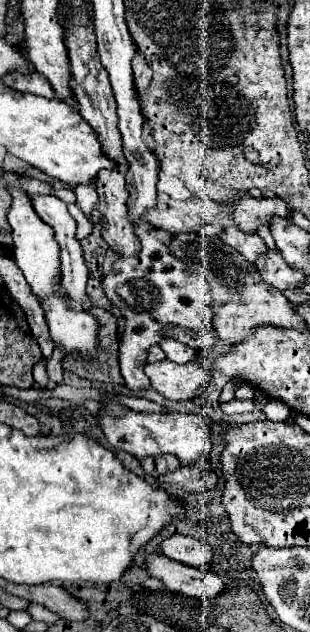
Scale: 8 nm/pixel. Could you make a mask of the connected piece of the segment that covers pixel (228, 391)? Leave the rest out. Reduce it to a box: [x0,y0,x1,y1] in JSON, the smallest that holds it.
[219,379,244,403]

